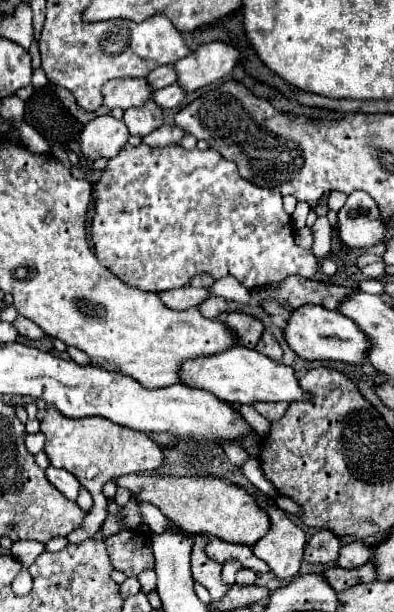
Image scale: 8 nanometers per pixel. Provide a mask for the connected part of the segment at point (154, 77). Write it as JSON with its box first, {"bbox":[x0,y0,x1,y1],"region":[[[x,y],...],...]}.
{"bbox":[146,64,176,90],"region":[[[168,64],[168,66],[158,66],[158,70],[152,70],[148,76],[146,76],[146,82],[152,90],[160,90],[160,88],[166,88],[170,84],[176,82],[176,74],[174,74],[174,68]]]}

